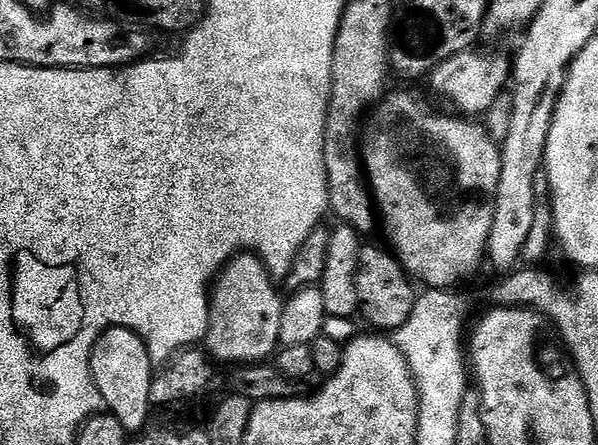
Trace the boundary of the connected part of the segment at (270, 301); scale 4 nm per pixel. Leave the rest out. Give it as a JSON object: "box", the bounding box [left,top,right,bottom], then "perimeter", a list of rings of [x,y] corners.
{"box":[205,252,284,367],"perimeter":[[[252,252],[232,257],[224,265],[210,294],[211,326],[205,338],[206,352],[216,362],[224,361],[227,367],[251,367],[266,362],[280,348],[284,298],[279,297],[274,284],[262,259]]]}

